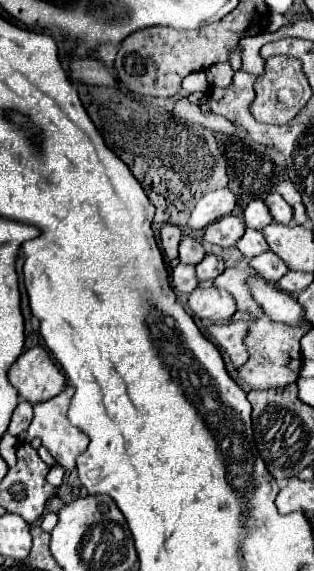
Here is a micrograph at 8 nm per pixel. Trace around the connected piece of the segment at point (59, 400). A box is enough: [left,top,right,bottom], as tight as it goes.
[19,385,89,471]

